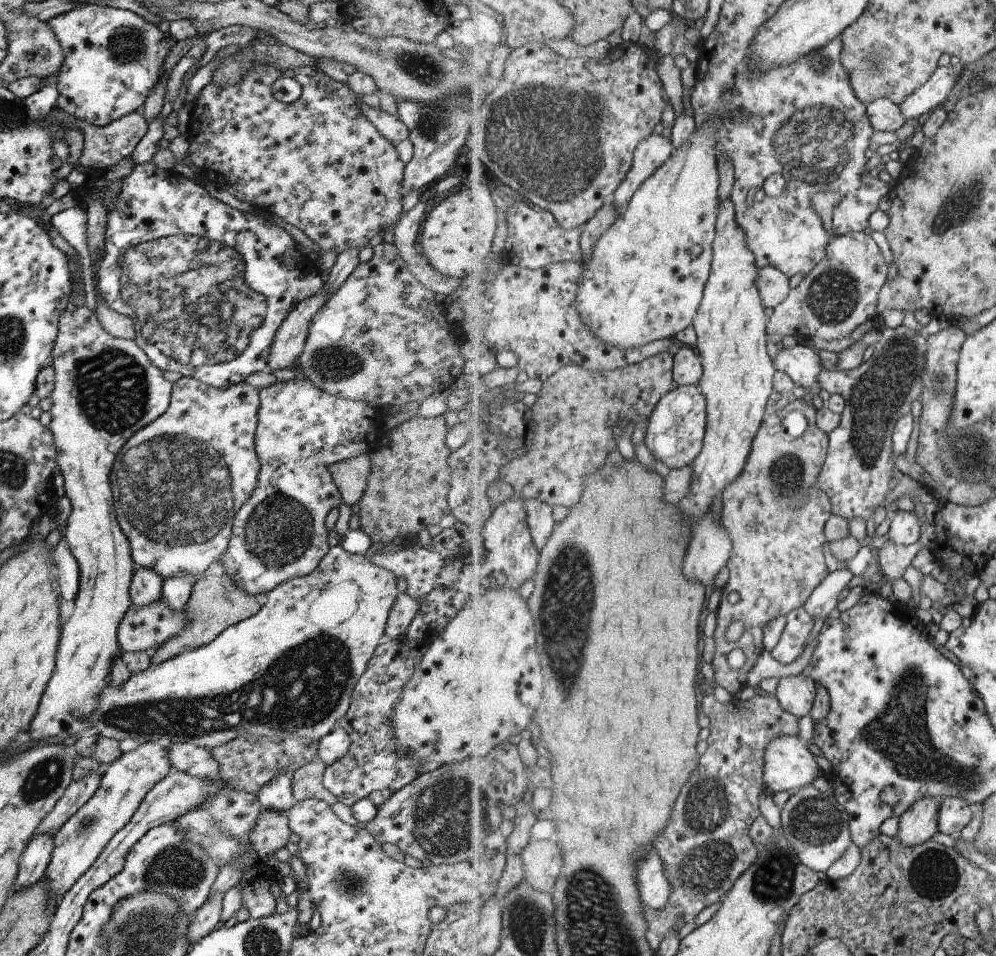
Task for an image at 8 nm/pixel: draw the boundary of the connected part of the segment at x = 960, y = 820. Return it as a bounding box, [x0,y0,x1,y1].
[938,797,974,836]

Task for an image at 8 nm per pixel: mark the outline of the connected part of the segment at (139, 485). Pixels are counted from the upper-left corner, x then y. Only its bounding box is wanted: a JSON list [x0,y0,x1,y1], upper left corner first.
[109,376,258,580]

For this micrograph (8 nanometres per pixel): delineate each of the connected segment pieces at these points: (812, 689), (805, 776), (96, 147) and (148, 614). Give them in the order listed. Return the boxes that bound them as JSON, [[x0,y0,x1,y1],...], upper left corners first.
[[776,673,818,718],[764,735,819,794],[72,110,147,170],[116,599,186,653]]

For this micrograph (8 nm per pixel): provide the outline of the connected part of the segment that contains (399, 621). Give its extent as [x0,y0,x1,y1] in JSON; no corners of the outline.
[384,593,418,639]

